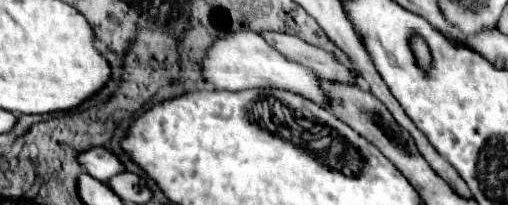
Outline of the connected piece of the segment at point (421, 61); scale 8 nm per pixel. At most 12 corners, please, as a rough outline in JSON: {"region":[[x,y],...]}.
{"region":[[410,38],[416,64],[422,70],[432,68],[432,52],[424,38]]}

